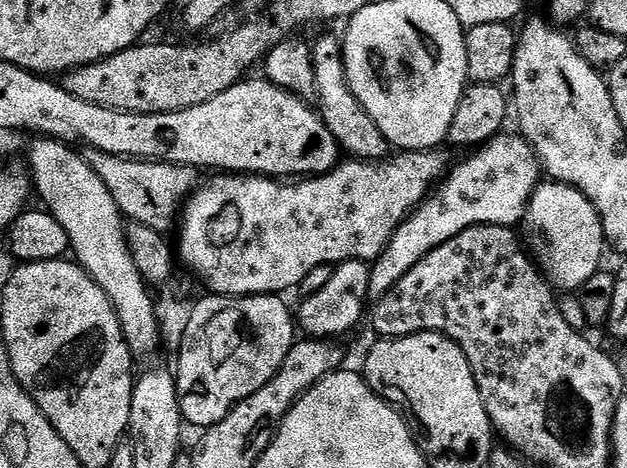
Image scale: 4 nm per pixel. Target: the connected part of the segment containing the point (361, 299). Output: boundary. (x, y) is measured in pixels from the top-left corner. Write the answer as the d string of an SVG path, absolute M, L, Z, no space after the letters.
M340 262L334 267L329 276L329 284L321 288L318 292L306 295L302 299L299 310L297 306L297 326L303 330L308 339L311 340L340 340L346 336L350 330L355 330L359 326L359 321L364 318L369 310L369 299L371 289L369 280L371 279L371 266L365 262Z

